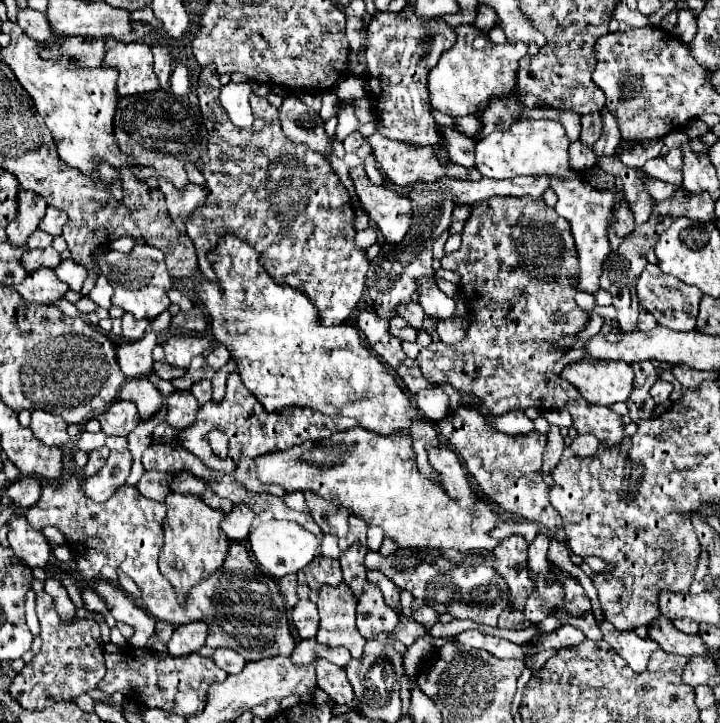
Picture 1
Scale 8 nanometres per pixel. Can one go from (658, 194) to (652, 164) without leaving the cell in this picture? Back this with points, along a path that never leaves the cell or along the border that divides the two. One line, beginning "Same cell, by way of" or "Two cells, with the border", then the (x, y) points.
Two cells, with the border (642, 171), (651, 177), (655, 177), (655, 179), (660, 179), (661, 181), (664, 181), (665, 183), (682, 186)

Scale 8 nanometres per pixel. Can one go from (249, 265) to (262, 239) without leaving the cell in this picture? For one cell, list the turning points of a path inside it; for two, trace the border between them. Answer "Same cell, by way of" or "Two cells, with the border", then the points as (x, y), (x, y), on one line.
Two cells, with the border (220, 236), (230, 234), (242, 238), (246, 243), (249, 243), (258, 251), (260, 263), (272, 276), (272, 279), (276, 283), (284, 284)

